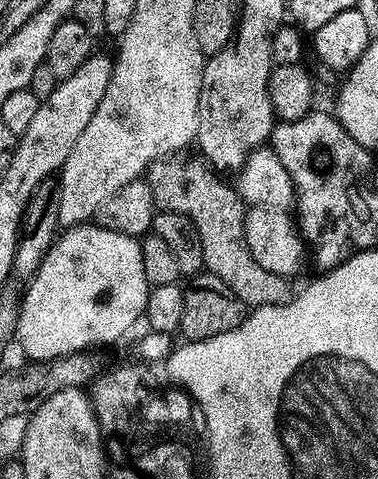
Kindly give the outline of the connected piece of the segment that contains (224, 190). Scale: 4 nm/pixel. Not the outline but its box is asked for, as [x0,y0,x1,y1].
[146,153,294,309]

